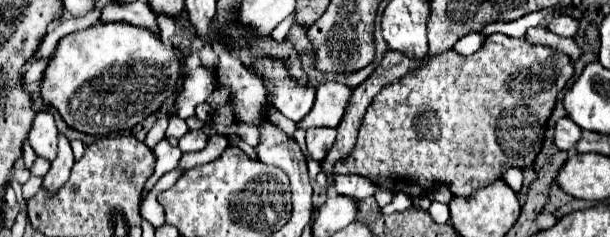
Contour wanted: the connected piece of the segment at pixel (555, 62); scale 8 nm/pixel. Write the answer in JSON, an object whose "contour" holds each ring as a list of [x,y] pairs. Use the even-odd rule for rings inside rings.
{"contour":[[[505,34],[487,36],[485,44],[471,56],[459,56],[455,50],[451,49],[445,54],[435,56],[429,64],[425,64],[419,70],[419,74],[413,72],[413,74],[405,76],[403,80],[397,80],[397,82],[385,86],[373,98],[373,102],[369,104],[369,108],[365,112],[363,124],[359,128],[359,136],[357,136],[357,144],[355,144],[353,152],[345,160],[339,160],[333,166],[333,172],[335,174],[359,174],[359,176],[369,178],[375,184],[385,184],[391,192],[403,192],[407,196],[425,196],[435,184],[443,184],[443,182],[447,182],[451,186],[451,192],[455,196],[469,196],[475,190],[479,190],[479,188],[495,182],[497,178],[501,178],[501,172],[505,168],[509,168],[509,166],[525,168],[525,166],[533,164],[535,156],[541,150],[543,134],[545,134],[545,122],[547,122],[547,118],[549,118],[549,114],[551,114],[551,110],[555,106],[557,94],[563,90],[563,86],[569,82],[571,76],[573,76],[573,62],[563,52],[559,52],[555,48],[547,48],[547,46],[533,46],[533,44],[529,44],[529,42],[521,40],[521,38],[509,38]]]}

